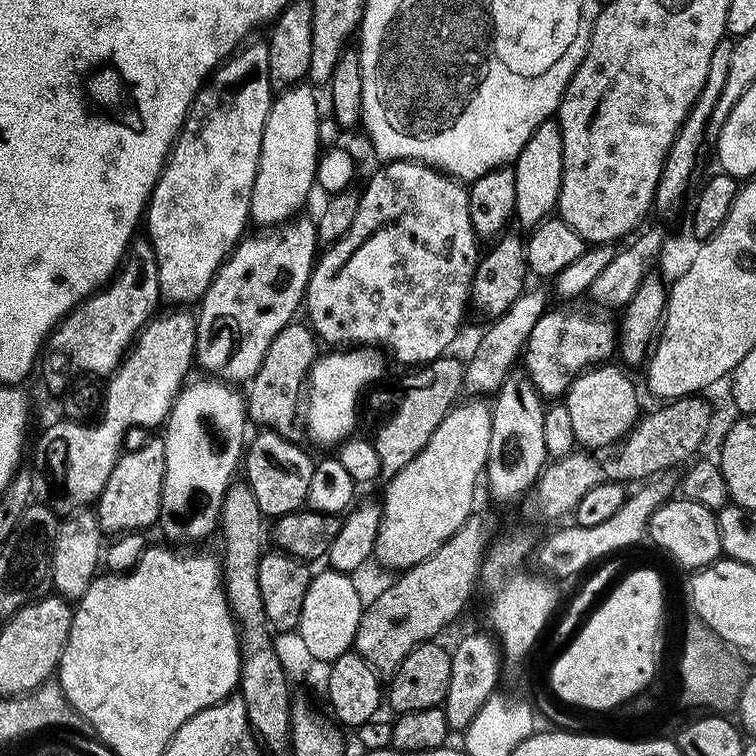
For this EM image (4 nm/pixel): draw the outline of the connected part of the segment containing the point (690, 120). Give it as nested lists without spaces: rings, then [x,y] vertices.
[[[728,38],[720,40],[718,46],[714,46],[714,58],[710,58],[710,74],[706,74],[706,86],[702,86],[690,114],[681,122],[678,134],[668,151],[654,201],[655,207],[657,209],[660,207],[668,216],[674,215],[679,210],[680,203],[683,202],[684,195],[687,194],[688,187],[691,186],[692,179],[696,176],[696,163],[700,160],[700,147],[703,146],[704,142],[706,143],[708,119],[722,95],[722,88],[726,84],[732,47],[733,41]]]

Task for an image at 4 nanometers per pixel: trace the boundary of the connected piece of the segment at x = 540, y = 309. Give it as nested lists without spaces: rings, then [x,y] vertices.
[[[525,290],[509,304],[512,305],[485,330],[484,337],[481,338],[480,345],[472,356],[472,361],[467,361],[463,391],[472,392],[468,394],[473,397],[483,397],[485,395],[483,392],[495,394],[500,389],[509,372],[517,367],[524,345],[530,338],[530,330],[534,330],[534,322],[538,322],[540,315],[549,307],[550,301],[544,292]]]

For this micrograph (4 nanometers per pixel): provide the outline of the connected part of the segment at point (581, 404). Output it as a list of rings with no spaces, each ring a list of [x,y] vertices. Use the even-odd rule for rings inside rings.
[[[616,362],[598,364],[581,372],[568,387],[566,403],[570,410],[570,426],[581,449],[597,450],[596,448],[608,447],[611,449],[632,431],[636,421],[640,419],[642,409],[636,401],[636,388],[623,370],[625,371]]]

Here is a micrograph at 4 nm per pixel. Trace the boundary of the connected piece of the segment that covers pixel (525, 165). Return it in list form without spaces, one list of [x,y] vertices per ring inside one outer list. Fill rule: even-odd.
[[[555,119],[537,123],[534,134],[522,146],[514,161],[516,170],[516,215],[519,227],[531,230],[553,215],[560,199],[562,182],[562,134]]]

